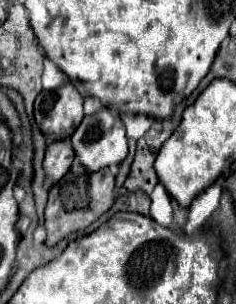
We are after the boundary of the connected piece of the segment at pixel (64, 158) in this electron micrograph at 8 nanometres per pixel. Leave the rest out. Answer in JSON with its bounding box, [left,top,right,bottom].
[44,139,74,185]

